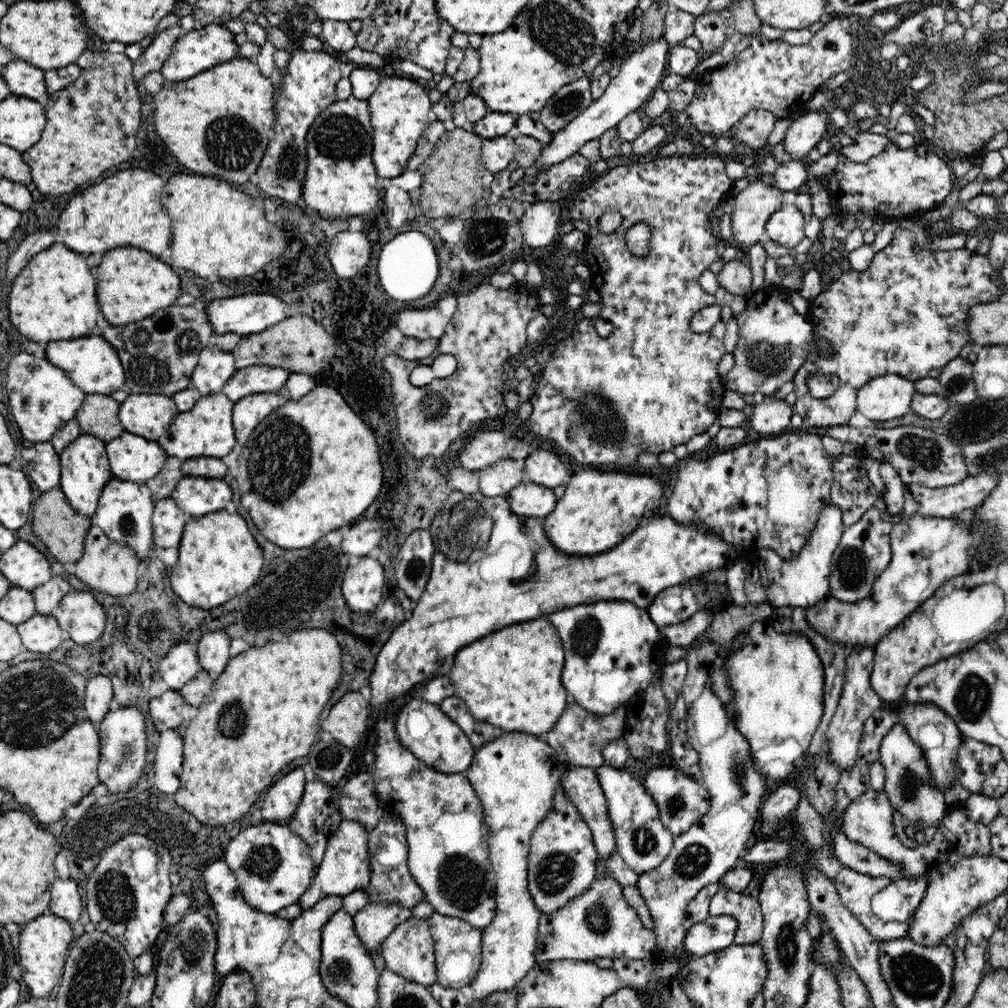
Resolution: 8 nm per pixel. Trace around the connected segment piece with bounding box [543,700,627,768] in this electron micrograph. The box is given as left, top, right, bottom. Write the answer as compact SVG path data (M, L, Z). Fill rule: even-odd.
M570 700L570 706L564 710L560 720L543 738L558 753L564 764L571 763L576 766L598 768L604 765L604 757L600 751L602 746L608 744L610 740L623 738L626 715L626 705L618 707L612 712L612 715L597 717L584 711L580 705Z

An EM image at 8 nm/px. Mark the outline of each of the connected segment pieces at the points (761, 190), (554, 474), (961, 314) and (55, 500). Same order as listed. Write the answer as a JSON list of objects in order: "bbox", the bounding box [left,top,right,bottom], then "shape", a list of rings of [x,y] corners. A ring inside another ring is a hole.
[{"bbox":[731,178,784,247],"shape":[[[752,178],[749,186],[734,197],[731,225],[738,246],[750,247],[761,240],[771,214],[782,208],[784,194],[774,184]]]},{"bbox":[523,450,571,489],"shape":[[[538,450],[526,457],[523,474],[525,480],[548,489],[555,489],[560,484],[568,484],[568,480],[571,480],[566,464],[562,464],[562,460],[548,450]]]},{"bbox":[790,228,1004,427],"shape":[[[896,228],[890,242],[874,255],[866,270],[858,271],[849,266],[815,299],[808,301],[810,306],[804,317],[812,325],[816,348],[796,370],[790,385],[797,396],[793,410],[802,415],[803,424],[807,427],[848,425],[857,409],[857,391],[869,380],[898,375],[916,382],[928,377],[930,370],[944,368],[971,342],[967,321],[970,308],[997,301],[1004,293],[1000,270],[992,266],[987,255],[966,247],[946,251],[919,249],[916,252],[915,245],[913,232]],[[808,372],[838,375],[838,390],[825,399],[812,397],[806,388]]]},{"bbox":[32,487,93,563],"shape":[[[60,487],[42,493],[35,500],[34,510],[32,510],[32,530],[42,544],[48,548],[50,554],[55,556],[55,560],[61,563],[76,562],[82,556],[84,550],[84,536],[93,525],[91,519],[76,513],[70,503],[66,501],[66,495]]]}]

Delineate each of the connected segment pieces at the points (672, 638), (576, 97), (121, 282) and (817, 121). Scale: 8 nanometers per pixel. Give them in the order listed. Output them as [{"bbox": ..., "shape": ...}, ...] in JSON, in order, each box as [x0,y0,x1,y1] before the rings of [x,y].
[{"bbox":[660,608,713,646],"shape":[[[708,608],[694,612],[690,618],[678,624],[668,624],[660,629],[662,636],[670,646],[688,646],[708,628],[713,620],[713,614]]]},{"bbox":[539,78,592,134],"shape":[[[580,78],[563,86],[554,96],[548,99],[540,111],[539,121],[554,134],[574,120],[592,102],[590,97],[590,80]]]},{"bbox":[96,247,181,326],"shape":[[[134,247],[110,250],[98,266],[96,280],[100,308],[112,326],[148,318],[156,310],[172,306],[172,302],[181,295],[180,278],[176,272],[150,252],[142,252]]]},{"bbox":[783,108,830,161],"shape":[[[821,108],[805,111],[803,117],[792,121],[783,139],[788,158],[801,161],[812,148],[823,140],[830,112]]]}]

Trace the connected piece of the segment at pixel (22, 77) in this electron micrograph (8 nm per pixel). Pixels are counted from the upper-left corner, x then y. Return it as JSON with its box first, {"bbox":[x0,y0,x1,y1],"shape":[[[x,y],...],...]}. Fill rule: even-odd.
{"bbox":[1,58,49,100],"shape":[[[14,58],[4,68],[1,75],[8,83],[12,95],[42,100],[42,98],[49,98],[44,73],[42,69],[35,65]]]}

